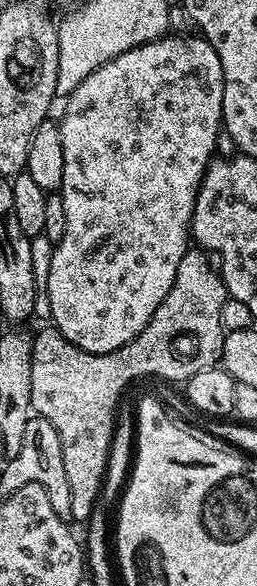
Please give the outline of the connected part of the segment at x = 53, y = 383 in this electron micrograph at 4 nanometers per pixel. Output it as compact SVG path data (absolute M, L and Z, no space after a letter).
M186 250L183 254L167 298L159 302L159 310L151 314L151 322L127 346L107 354L91 354L67 342L58 328L45 326L34 335L31 406L59 434L74 521L88 522L98 511L97 499L100 501L103 496L121 391L136 376L162 376L165 380L184 382L199 374L199 370L221 364L226 334L221 321L223 302L227 299L225 284L220 271L209 265L210 257L204 251L193 251Z

